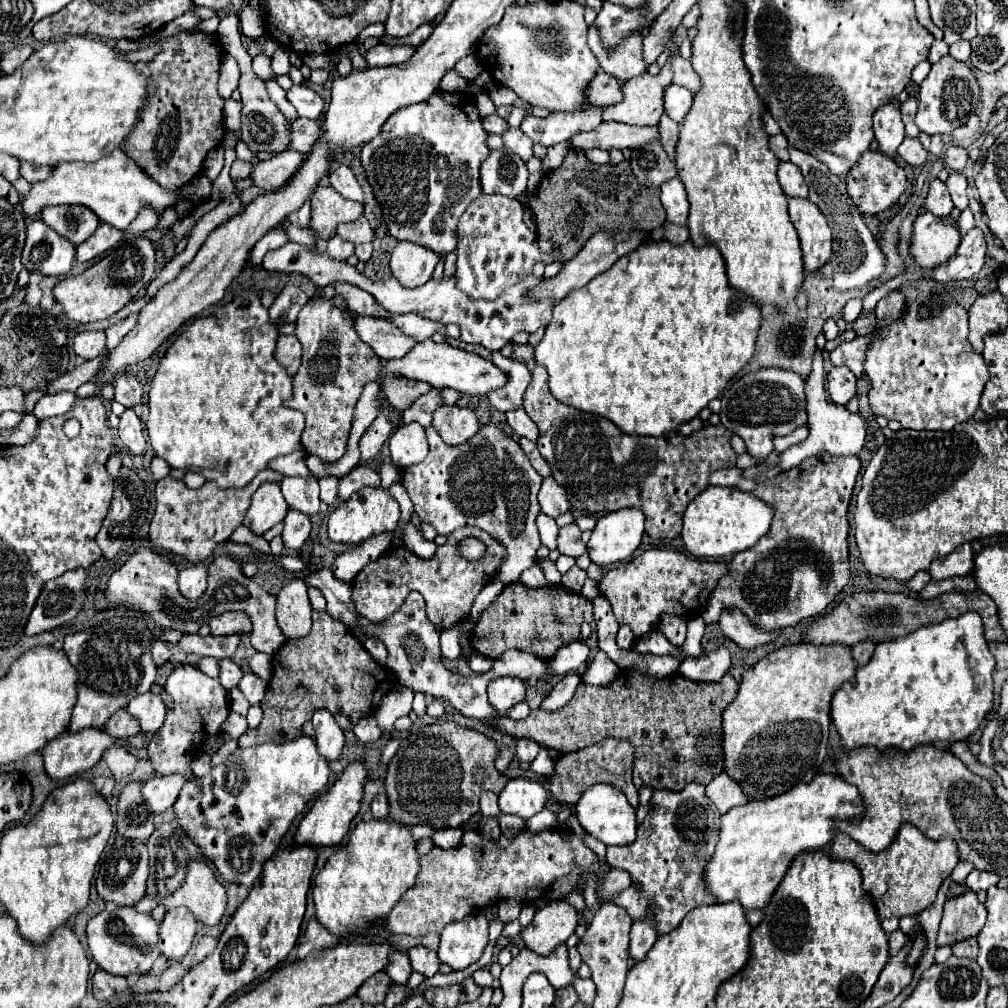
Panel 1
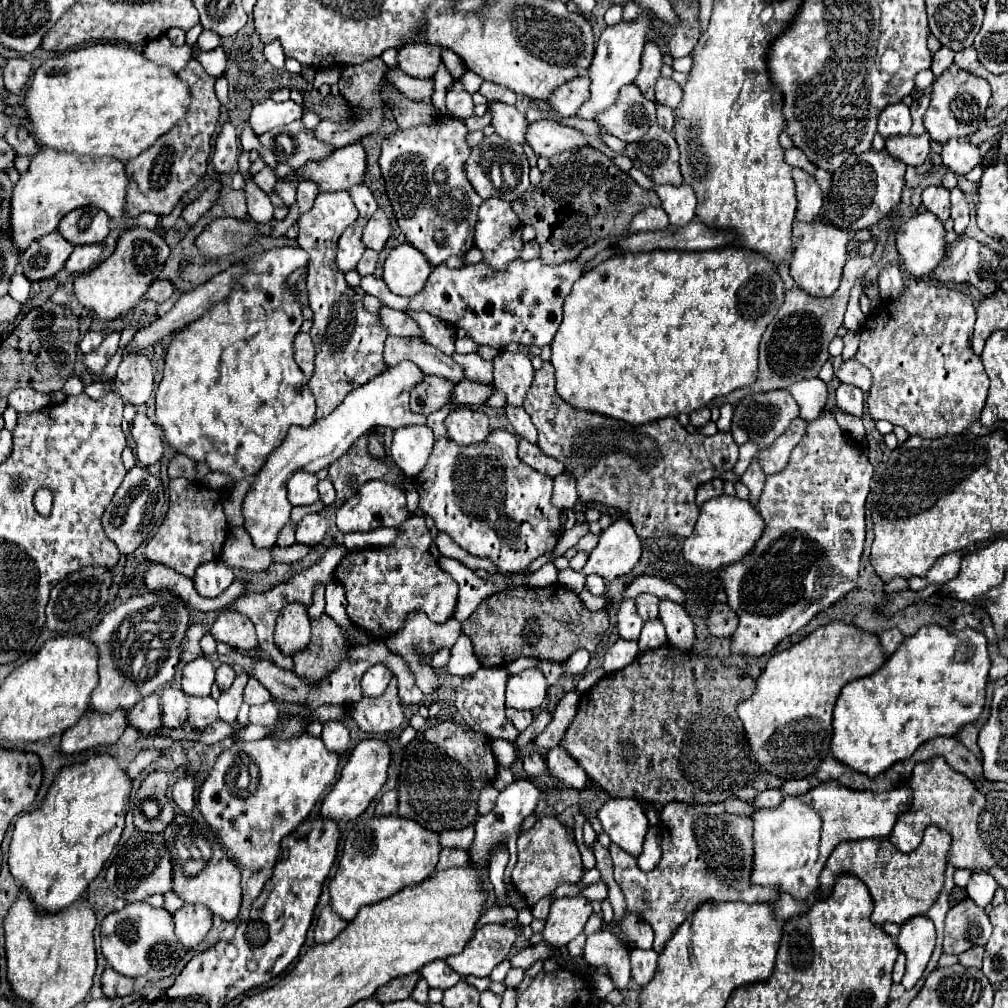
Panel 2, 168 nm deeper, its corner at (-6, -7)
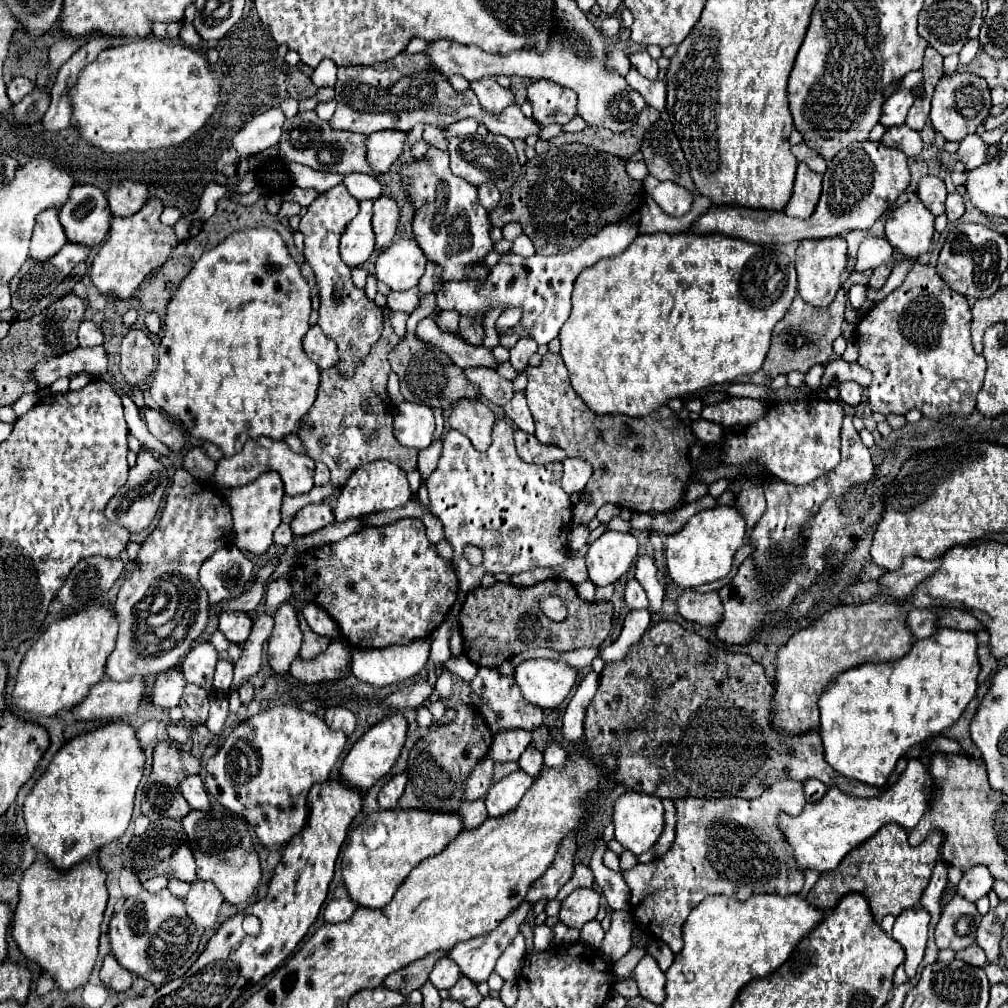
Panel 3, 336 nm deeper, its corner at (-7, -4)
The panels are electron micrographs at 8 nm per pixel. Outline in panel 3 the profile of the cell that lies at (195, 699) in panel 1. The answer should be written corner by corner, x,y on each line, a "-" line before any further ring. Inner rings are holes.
200,643
190,649
182,663
182,673
188,683
204,687
208,693
212,693
212,677
214,667
218,663
218,653
210,643

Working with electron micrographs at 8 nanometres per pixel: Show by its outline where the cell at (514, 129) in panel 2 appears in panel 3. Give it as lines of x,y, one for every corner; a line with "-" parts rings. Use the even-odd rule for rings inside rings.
482,77
478,81
472,81
470,87
476,93
476,97
486,113
502,113
508,105
516,103
514,93
510,89
500,87
494,81
494,77

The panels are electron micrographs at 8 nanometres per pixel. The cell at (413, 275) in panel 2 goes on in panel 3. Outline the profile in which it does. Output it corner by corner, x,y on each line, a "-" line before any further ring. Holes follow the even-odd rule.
400,239
376,259
374,275
392,291
408,291
418,285
426,261
428,259
414,239

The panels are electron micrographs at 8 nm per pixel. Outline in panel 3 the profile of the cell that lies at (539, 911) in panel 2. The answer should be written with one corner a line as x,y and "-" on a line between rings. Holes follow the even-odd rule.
525,900
514,913
500,921
500,925
492,933
456,945
448,953
448,957
456,961
464,977
472,979
474,983
486,981
494,969
496,959
512,943
518,933
518,926
524,921
531,907
531,903

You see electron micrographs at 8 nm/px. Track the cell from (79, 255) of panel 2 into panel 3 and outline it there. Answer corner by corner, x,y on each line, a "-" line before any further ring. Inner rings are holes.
66,243
56,253
56,257
44,263
28,259
10,281
12,307
16,311
28,311
34,305
34,301
52,293
58,287
58,283
70,275
72,267
84,261
88,255
90,249
86,245

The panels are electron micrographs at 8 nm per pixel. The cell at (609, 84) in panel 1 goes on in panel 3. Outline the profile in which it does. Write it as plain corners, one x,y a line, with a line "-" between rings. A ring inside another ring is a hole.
540,79
528,87
528,101
534,109
534,119
540,125
566,125
576,115
576,93
554,81

